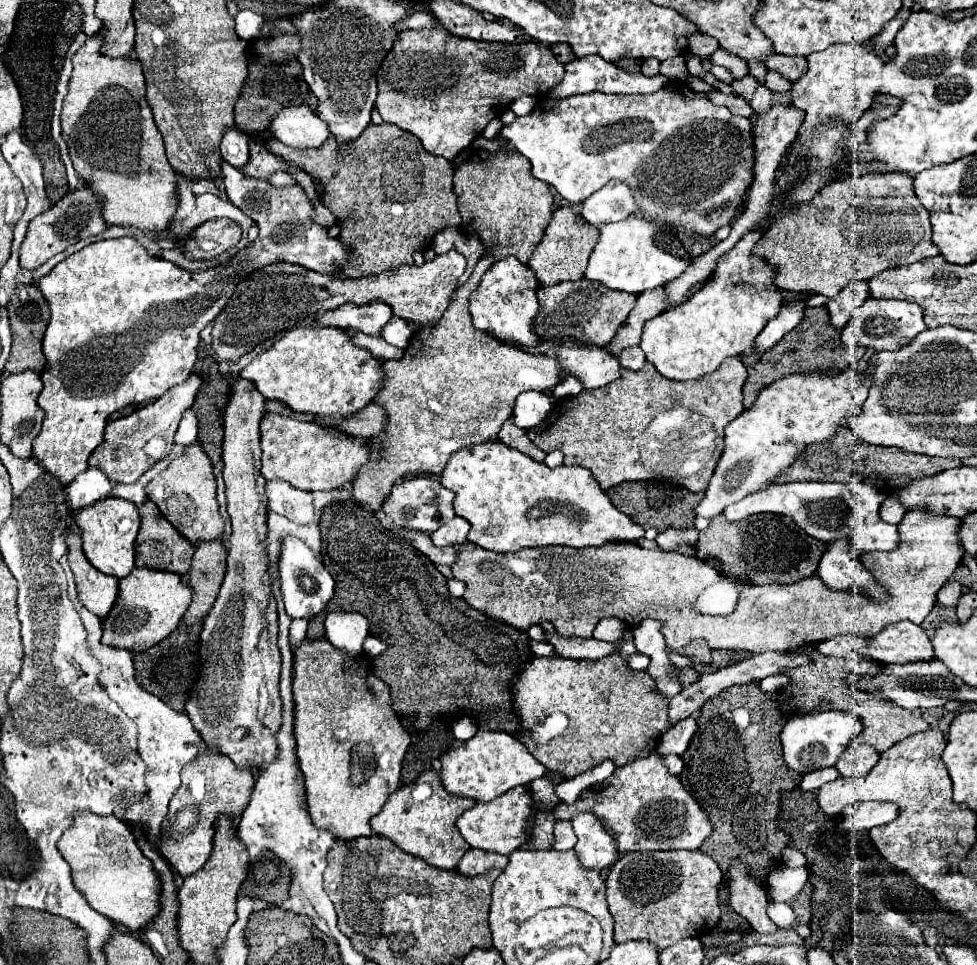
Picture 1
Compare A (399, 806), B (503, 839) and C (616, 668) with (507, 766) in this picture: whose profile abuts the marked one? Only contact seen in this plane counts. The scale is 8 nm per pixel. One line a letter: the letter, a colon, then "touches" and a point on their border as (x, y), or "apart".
A: touches (450, 791)
B: touches (502, 794)
C: touches (537, 759)

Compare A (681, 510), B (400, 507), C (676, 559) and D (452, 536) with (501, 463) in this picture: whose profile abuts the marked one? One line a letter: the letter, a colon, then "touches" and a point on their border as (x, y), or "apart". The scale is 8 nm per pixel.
A: touches (622, 511)
B: touches (450, 491)
C: touches (545, 545)
D: touches (466, 521)

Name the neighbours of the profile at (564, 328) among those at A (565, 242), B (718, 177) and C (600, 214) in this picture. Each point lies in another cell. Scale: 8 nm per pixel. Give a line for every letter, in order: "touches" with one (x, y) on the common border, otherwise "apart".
A: touches (562, 281)
B: touches (608, 286)
C: apart

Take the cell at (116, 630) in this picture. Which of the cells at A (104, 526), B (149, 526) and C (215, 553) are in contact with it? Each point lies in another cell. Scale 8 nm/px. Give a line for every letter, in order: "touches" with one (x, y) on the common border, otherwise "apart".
A: touches (128, 574)
B: touches (161, 570)
C: touches (190, 600)

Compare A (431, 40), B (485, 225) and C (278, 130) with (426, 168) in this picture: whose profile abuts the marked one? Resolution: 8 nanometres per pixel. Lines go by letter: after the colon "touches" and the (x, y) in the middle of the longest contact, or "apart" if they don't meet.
A: touches (418, 139)
B: touches (456, 198)
C: touches (296, 147)

